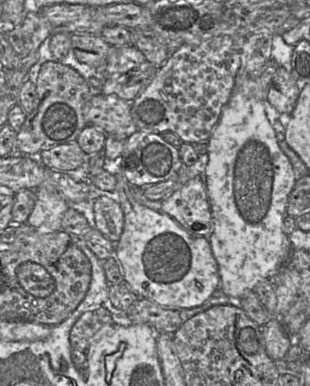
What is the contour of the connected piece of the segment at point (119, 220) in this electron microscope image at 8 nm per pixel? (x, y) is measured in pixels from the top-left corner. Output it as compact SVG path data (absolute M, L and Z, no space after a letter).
M102 195L94 201L94 228L113 243L120 239L124 225L121 204L113 195Z

